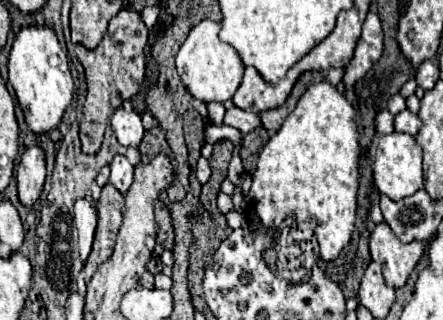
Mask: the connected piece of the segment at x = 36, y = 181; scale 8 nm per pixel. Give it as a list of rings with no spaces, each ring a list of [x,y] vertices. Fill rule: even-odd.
[[[32,144],[22,154],[16,180],[18,180],[18,194],[24,206],[32,206],[40,196],[46,178],[46,156],[42,146]]]

